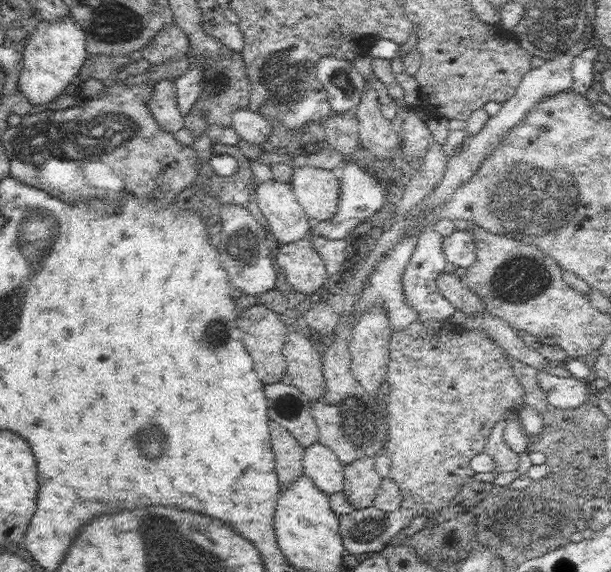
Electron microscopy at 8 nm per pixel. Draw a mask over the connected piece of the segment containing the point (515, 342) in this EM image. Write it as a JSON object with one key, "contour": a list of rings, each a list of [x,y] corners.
{"contour":[[[456,310],[449,319],[453,324],[459,324],[461,328],[467,328],[467,330],[479,328],[479,330],[487,332],[502,346],[507,355],[513,354],[515,358],[521,356],[522,333],[511,328],[511,325],[504,324],[502,319],[493,316],[491,313],[467,316],[464,312]]]}

